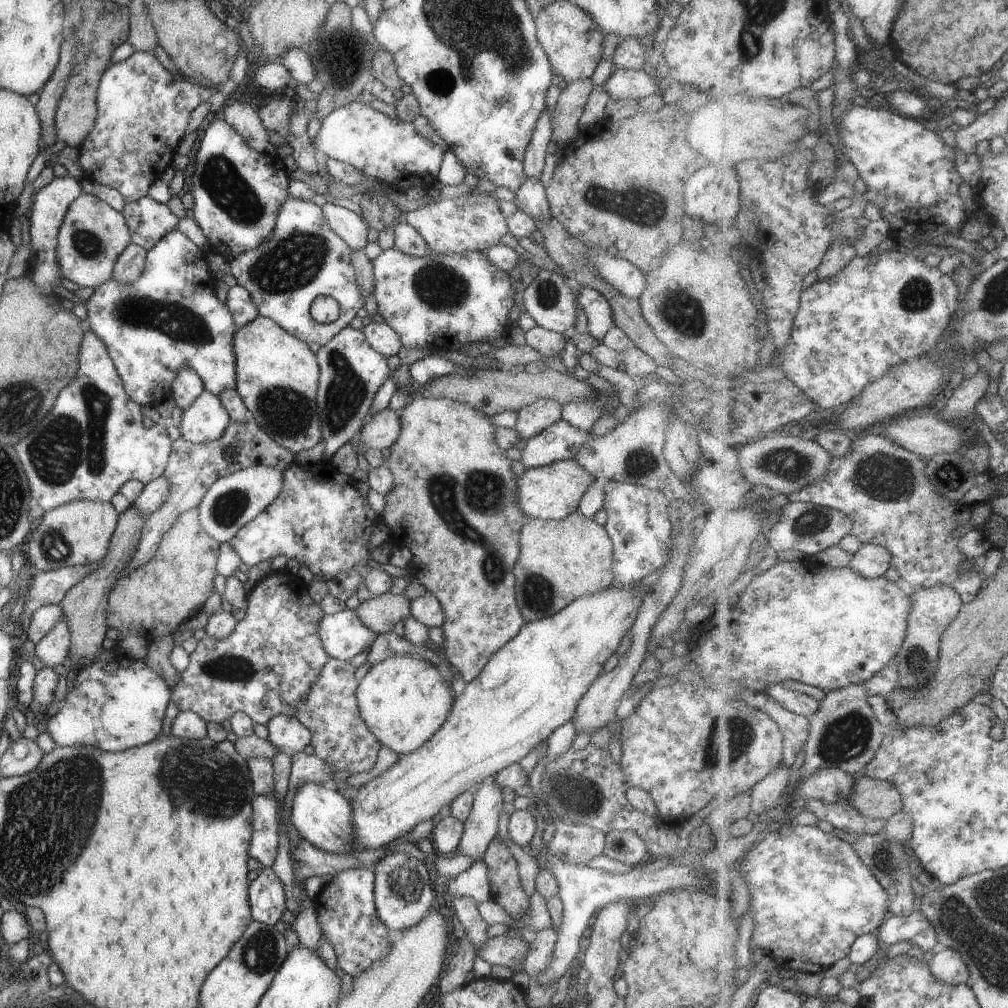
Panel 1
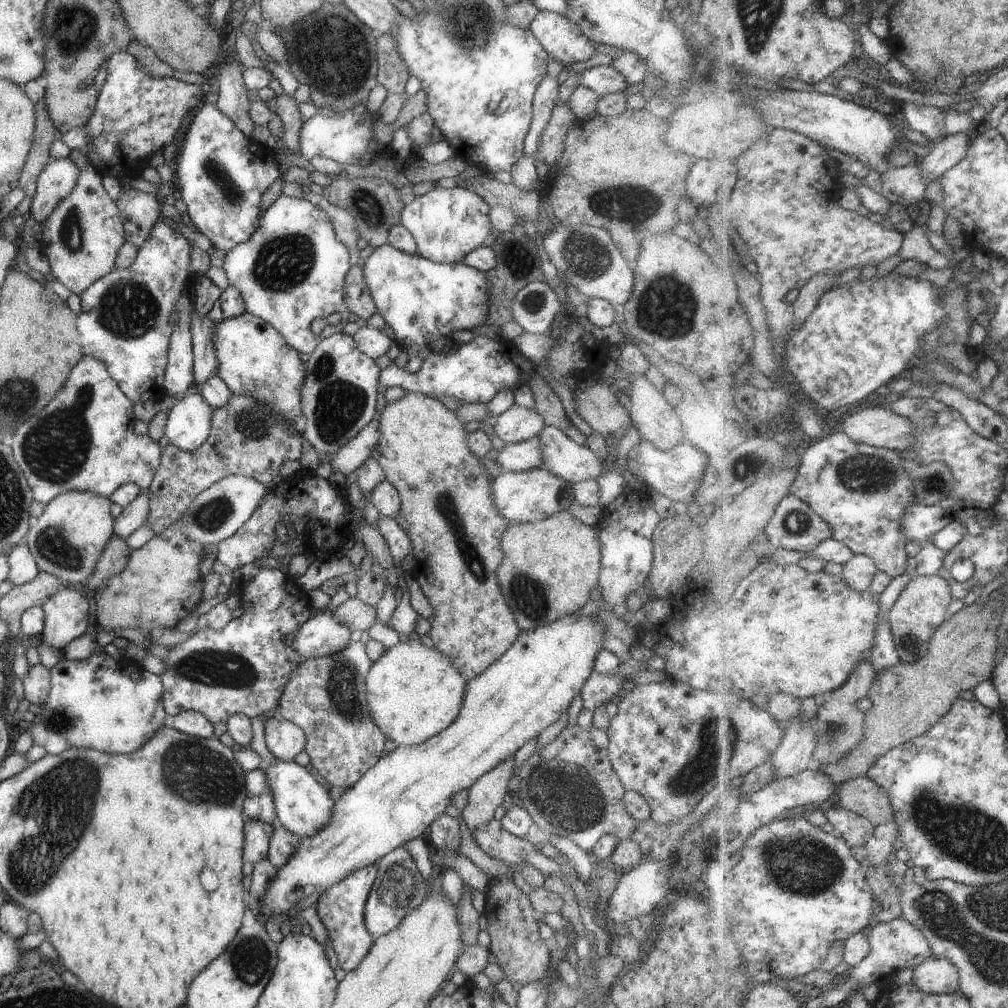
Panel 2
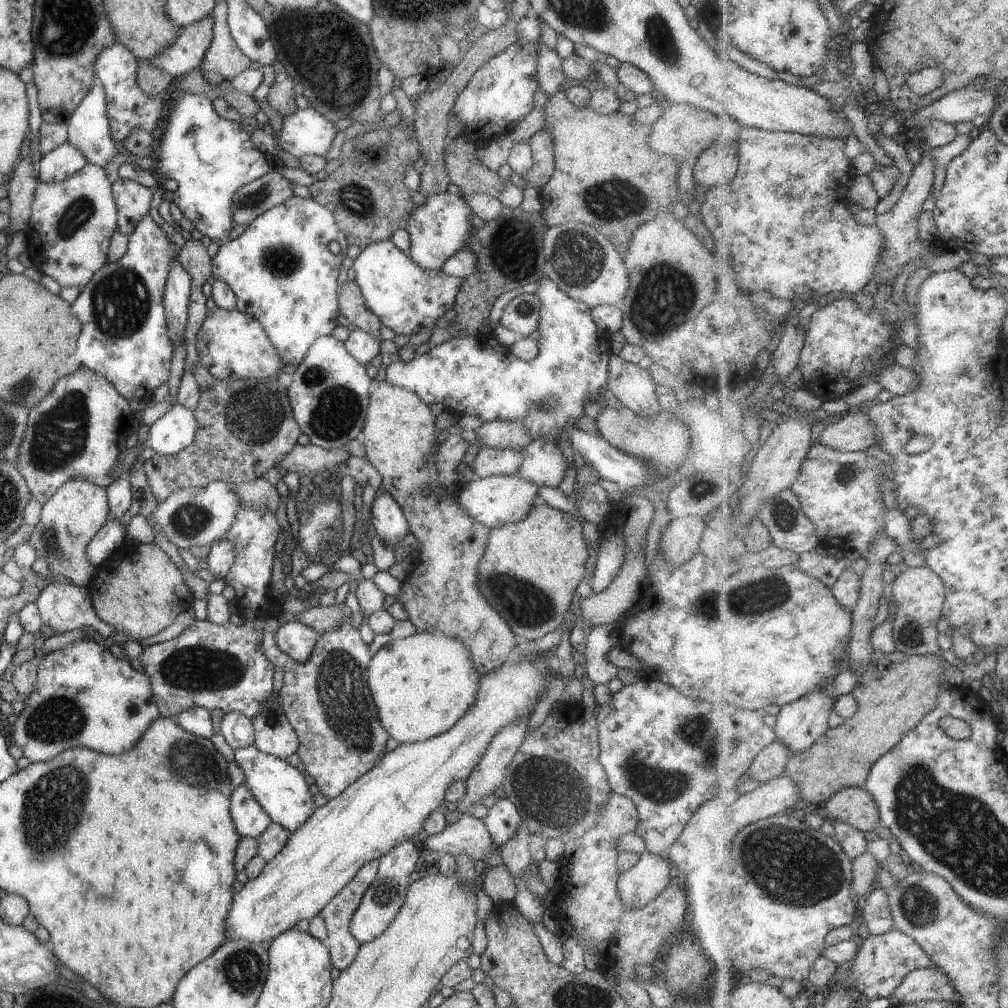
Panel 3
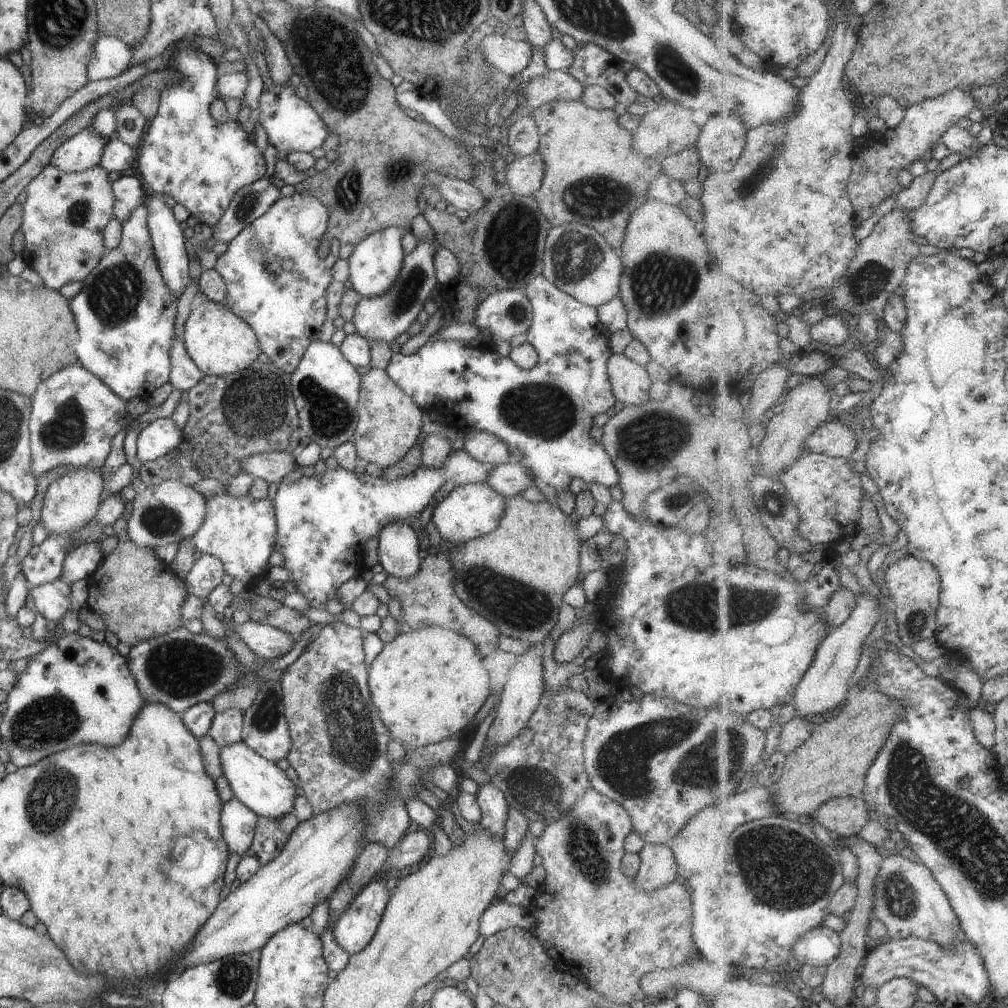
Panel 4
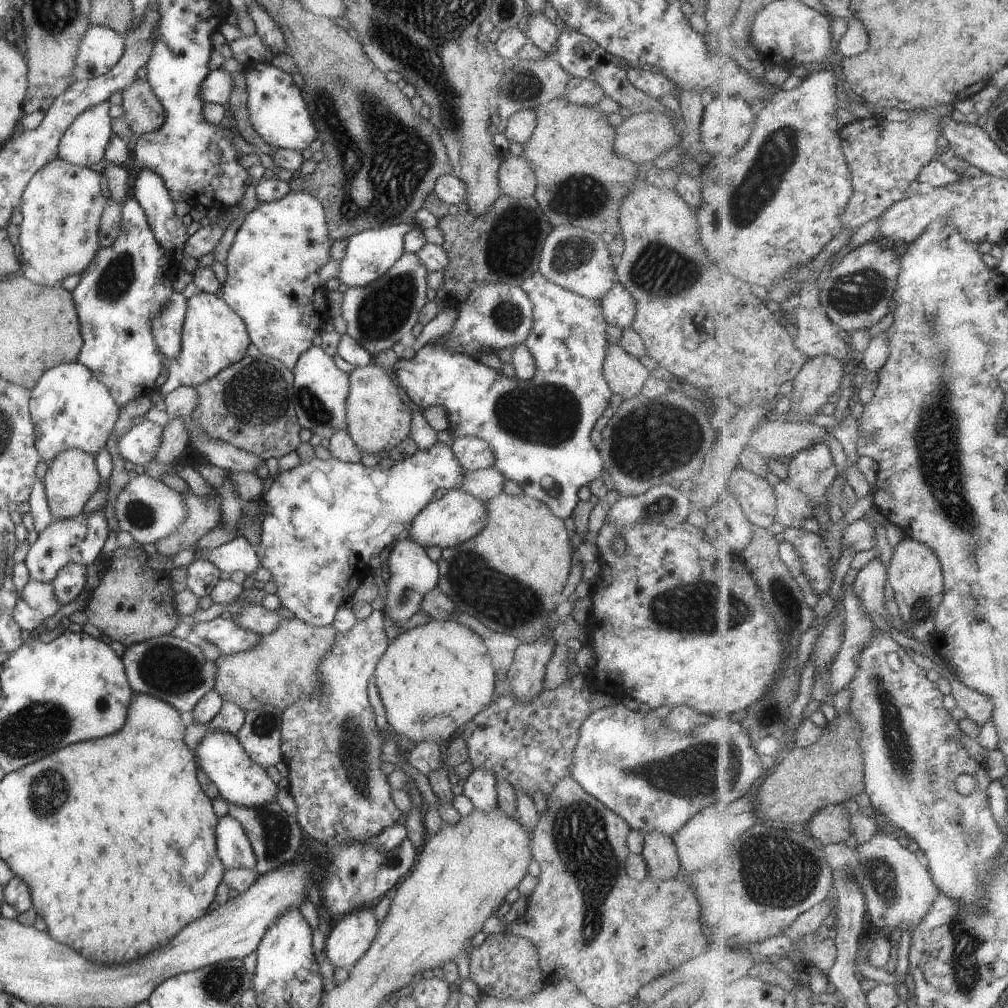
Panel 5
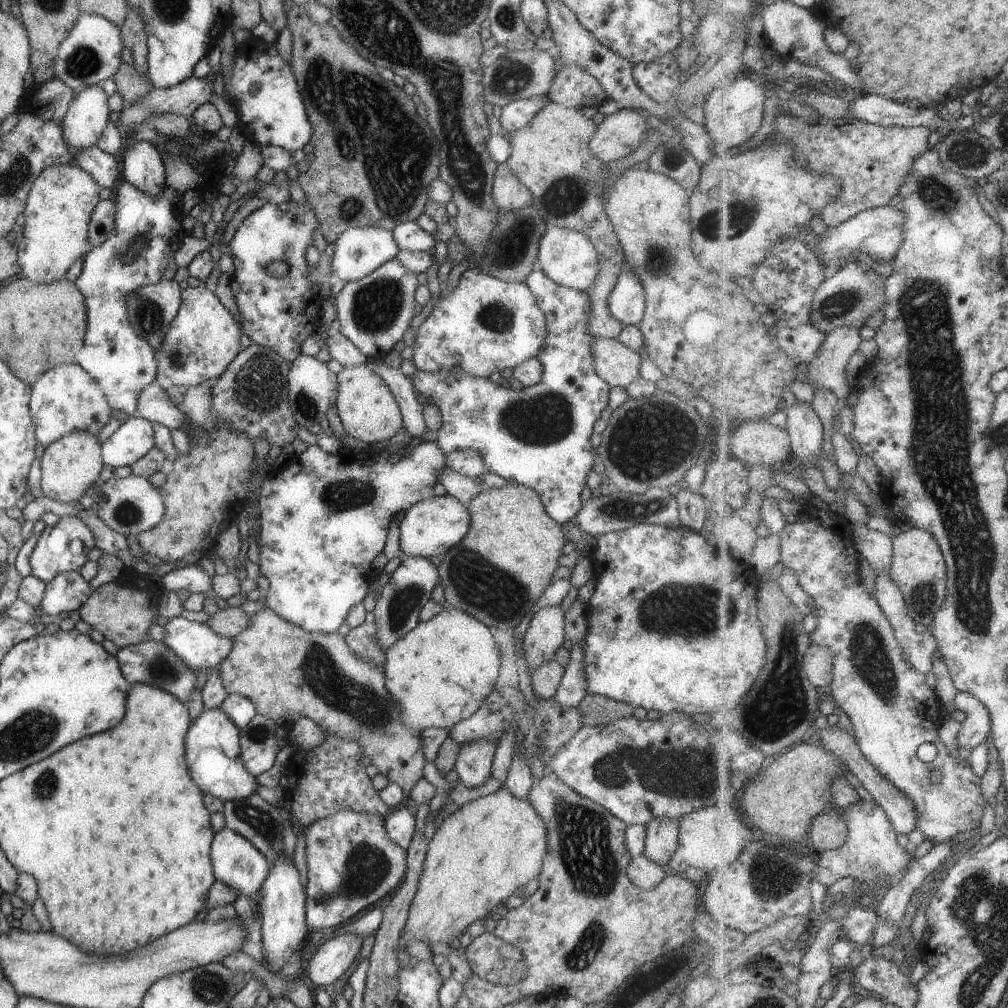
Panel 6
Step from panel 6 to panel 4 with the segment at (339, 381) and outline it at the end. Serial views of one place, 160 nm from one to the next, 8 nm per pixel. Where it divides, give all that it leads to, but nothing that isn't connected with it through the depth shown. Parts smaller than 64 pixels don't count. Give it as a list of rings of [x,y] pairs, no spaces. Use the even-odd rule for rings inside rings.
[[[368,368],[365,374],[360,376],[360,387],[356,406],[357,424],[353,431],[351,441],[355,445],[356,453],[365,462],[376,464],[382,469],[398,460],[401,460],[409,448],[418,445],[422,437],[419,432],[421,428],[421,410],[414,402],[389,378],[389,375],[381,369]]]

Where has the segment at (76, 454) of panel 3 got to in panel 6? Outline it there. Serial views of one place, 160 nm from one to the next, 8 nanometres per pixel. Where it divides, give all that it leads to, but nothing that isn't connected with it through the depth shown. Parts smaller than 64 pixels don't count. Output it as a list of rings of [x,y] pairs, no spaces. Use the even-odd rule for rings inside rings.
[[[76,363],[53,366],[43,372],[30,386],[28,408],[36,442],[44,447],[73,430],[98,435],[109,422],[112,410],[95,380]]]

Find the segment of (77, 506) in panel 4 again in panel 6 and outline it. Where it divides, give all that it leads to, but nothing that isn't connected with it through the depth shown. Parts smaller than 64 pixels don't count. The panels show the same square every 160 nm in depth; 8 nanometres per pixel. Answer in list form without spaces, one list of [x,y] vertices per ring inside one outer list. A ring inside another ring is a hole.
[[[73,430],[45,446],[40,459],[39,488],[42,495],[50,500],[76,503],[81,494],[89,493],[89,486],[96,484],[105,474],[106,469],[100,456],[97,435],[87,434],[83,430]]]

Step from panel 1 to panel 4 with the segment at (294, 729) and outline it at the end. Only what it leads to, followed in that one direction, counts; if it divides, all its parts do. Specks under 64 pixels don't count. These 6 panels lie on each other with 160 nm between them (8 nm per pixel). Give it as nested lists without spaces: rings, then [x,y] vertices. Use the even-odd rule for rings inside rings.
[[[275,681],[263,683],[254,696],[253,702],[242,712],[242,741],[259,756],[276,763],[286,756],[291,746],[284,708],[282,706],[282,690]]]

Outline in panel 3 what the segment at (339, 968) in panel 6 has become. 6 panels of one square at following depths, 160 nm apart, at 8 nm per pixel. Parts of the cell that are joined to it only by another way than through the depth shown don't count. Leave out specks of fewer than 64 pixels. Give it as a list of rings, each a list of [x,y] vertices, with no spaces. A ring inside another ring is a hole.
[[[407,839],[378,858],[378,869],[373,882],[365,890],[349,921],[349,932],[359,944],[376,939],[395,918],[396,912],[403,904],[406,887],[410,883],[409,874],[417,864],[418,851],[418,844]]]

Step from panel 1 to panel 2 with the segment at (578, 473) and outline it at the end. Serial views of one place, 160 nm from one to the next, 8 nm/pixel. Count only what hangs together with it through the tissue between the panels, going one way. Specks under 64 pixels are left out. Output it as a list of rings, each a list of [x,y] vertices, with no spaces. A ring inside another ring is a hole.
[[[541,466],[526,471],[503,471],[490,481],[493,504],[511,524],[543,520],[554,512],[567,510],[574,500],[570,492],[571,484]]]

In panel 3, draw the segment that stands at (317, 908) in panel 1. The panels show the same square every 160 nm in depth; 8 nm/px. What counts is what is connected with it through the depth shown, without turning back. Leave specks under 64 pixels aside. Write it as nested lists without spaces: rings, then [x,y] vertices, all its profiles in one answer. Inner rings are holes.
[[[378,859],[370,860],[366,862],[357,870],[355,876],[351,878],[339,892],[335,893],[335,896],[325,904],[325,906],[318,912],[323,918],[326,931],[327,931],[327,941],[326,945],[328,947],[328,953],[330,956],[330,963],[333,968],[343,970],[348,967],[355,955],[357,954],[360,944],[353,938],[353,935],[349,932],[348,926],[351,920],[351,915],[353,911],[357,908],[361,897],[363,896],[367,887],[373,882],[374,876],[376,875],[378,869]]]

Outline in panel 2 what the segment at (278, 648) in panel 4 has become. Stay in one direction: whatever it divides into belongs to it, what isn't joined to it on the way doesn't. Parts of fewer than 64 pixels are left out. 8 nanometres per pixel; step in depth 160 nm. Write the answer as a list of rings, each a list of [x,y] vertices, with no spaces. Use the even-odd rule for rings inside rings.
[[[321,611],[309,617],[299,628],[291,646],[304,659],[322,657],[343,650],[356,637],[339,619],[329,611]]]

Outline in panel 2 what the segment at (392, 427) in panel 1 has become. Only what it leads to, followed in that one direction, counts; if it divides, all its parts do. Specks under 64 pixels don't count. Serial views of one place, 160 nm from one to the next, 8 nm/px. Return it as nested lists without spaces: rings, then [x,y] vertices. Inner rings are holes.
[[[377,392],[375,399],[374,417],[335,454],[332,454],[330,458],[332,472],[341,472],[346,476],[349,472],[355,471],[376,448],[380,437],[378,415],[386,406],[386,402],[383,393]]]

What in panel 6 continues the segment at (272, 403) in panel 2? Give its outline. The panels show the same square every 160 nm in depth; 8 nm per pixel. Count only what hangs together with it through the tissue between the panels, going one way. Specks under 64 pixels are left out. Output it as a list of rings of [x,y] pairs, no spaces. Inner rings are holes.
[[[200,284],[185,288],[180,293],[180,306],[161,340],[161,346],[153,350],[155,356],[155,381],[161,388],[177,385],[198,386],[209,378],[219,377],[240,352],[240,326],[233,320],[217,296]]]

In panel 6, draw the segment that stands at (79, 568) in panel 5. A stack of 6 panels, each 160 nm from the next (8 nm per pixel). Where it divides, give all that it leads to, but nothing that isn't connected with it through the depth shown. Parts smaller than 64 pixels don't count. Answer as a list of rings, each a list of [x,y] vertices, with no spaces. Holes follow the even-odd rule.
[[[64,571],[45,584],[43,596],[37,604],[37,612],[51,616],[55,620],[78,610],[91,594],[89,582],[77,571]]]

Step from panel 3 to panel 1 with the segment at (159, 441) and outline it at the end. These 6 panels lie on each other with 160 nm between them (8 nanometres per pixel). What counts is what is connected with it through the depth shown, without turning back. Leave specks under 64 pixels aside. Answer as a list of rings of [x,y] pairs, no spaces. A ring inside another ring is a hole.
[[[203,389],[181,414],[181,440],[189,444],[217,440],[228,427],[230,418],[217,395]]]

